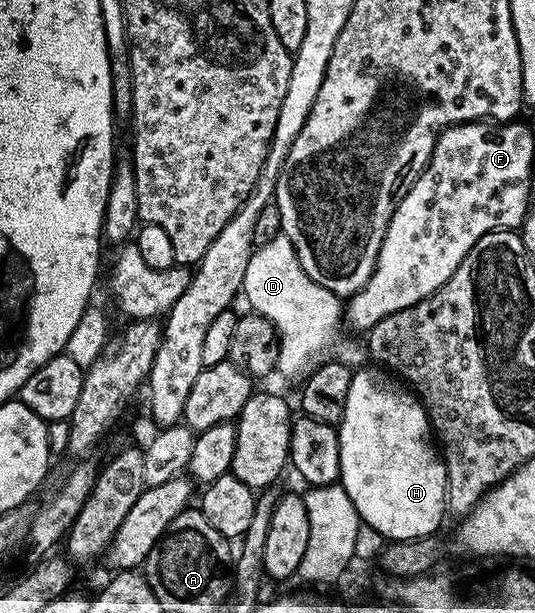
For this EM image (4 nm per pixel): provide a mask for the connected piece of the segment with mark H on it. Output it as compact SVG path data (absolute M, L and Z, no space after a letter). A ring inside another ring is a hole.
M365 365L360 369L354 370L351 389L347 389L347 401L343 409L343 417L337 427L337 436L339 437L339 457L341 458L341 477L340 486L345 488L347 497L355 505L355 509L361 514L362 523L373 526L378 533L384 536L386 540L396 541L398 539L422 539L424 535L432 535L438 529L441 523L441 514L446 514L447 504L445 501L445 486L447 477L445 476L445 461L435 442L433 429L429 425L429 414L421 404L421 400L400 378L394 377L388 370L382 369L377 365Z

